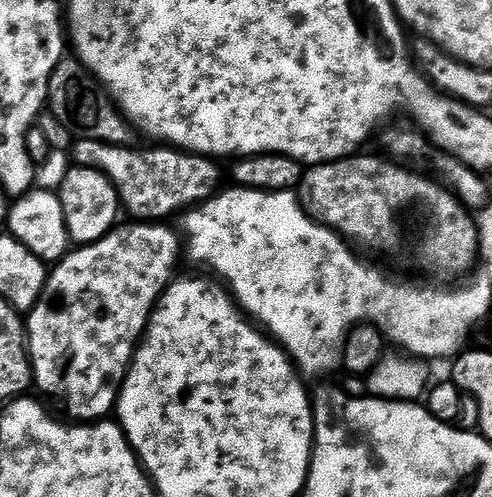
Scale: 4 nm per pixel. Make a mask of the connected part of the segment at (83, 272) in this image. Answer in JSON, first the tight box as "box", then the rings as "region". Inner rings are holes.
{"box":[27,222,177,422],"region":[[[128,222],[114,227],[102,240],[96,240],[94,244],[86,244],[70,251],[65,259],[56,265],[57,268],[48,273],[45,277],[45,289],[41,292],[37,304],[27,313],[27,347],[29,358],[33,365],[33,384],[42,392],[50,405],[58,404],[73,422],[101,422],[105,416],[114,411],[117,403],[117,395],[121,393],[121,384],[125,380],[125,373],[129,371],[129,364],[133,361],[133,353],[137,350],[137,345],[145,334],[145,327],[149,324],[149,315],[153,312],[153,307],[157,304],[157,299],[162,292],[169,287],[174,279],[173,267],[177,264],[177,238],[163,224],[159,222]]]}

